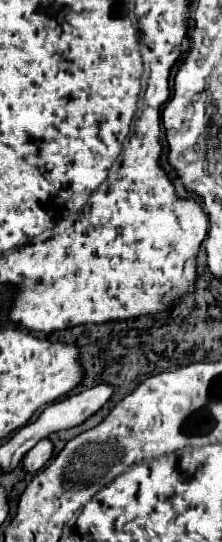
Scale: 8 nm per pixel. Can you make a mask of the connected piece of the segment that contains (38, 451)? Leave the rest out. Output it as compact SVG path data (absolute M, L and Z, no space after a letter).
M44 438L44 440L40 440L40 442L24 456L24 460L22 460L24 472L30 472L30 474L38 472L38 470L50 460L50 456L52 456L52 442L48 442L48 440Z

